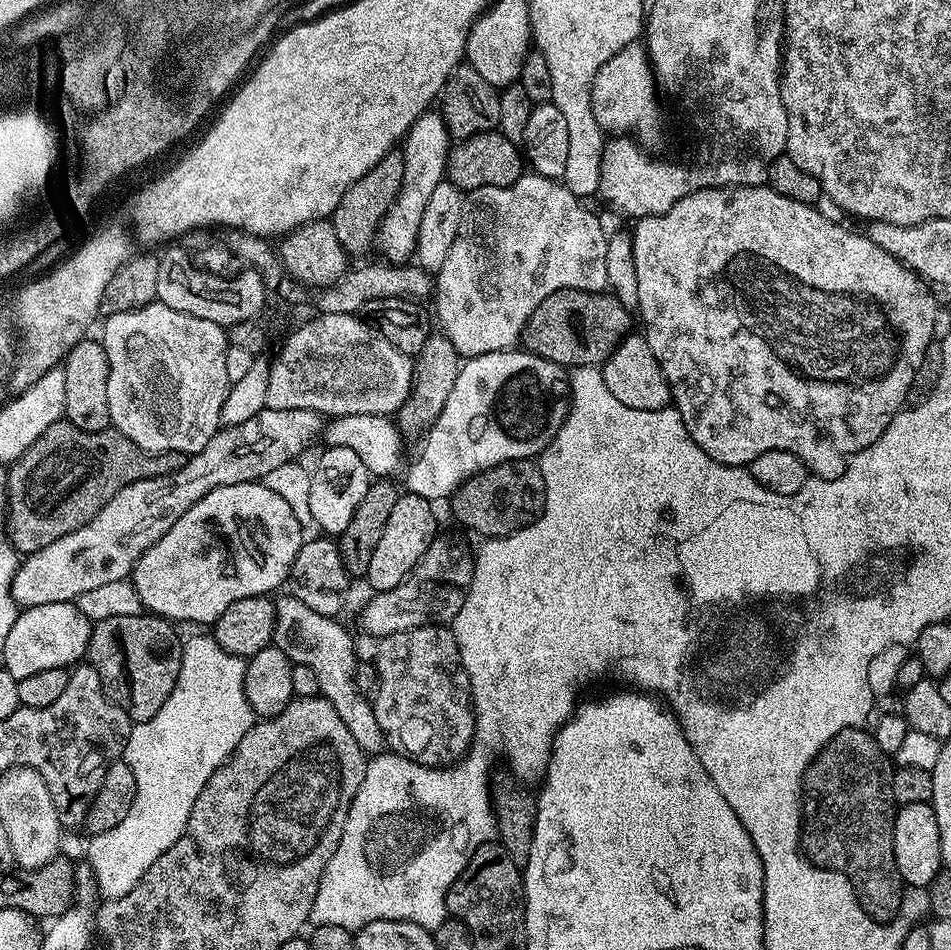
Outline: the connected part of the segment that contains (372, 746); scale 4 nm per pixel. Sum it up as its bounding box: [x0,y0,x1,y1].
[273,594,386,756]

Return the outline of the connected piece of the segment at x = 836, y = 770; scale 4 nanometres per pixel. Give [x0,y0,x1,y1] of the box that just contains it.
[802,727,906,910]

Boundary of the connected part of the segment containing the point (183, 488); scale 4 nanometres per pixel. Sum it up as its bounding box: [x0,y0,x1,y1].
[12,407,325,609]

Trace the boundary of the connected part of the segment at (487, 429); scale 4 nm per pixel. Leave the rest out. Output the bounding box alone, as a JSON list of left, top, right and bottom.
[404,350,569,502]

